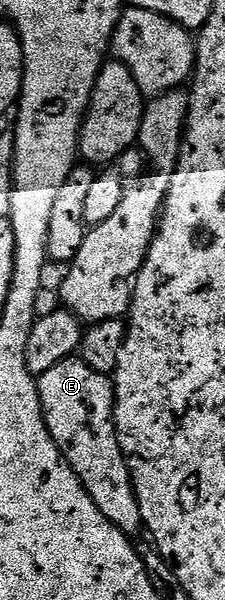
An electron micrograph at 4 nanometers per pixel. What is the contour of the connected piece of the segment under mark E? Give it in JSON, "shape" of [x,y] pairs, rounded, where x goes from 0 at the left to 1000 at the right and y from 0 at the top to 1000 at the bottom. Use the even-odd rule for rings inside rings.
{"shape":[[[316,595],[209,617],[169,628],[164,638],[191,678],[191,700],[209,705],[218,723],[298,765],[298,775],[333,785],[342,797],[369,805],[369,815],[387,818],[396,830],[413,830],[431,850],[449,850],[449,857],[467,857],[467,863],[547,887],[596,890],[600,885],[622,885],[636,880],[627,850],[600,828],[600,813],[582,808],[582,785],[564,780],[564,765],[516,723],[511,650],[498,632],[413,617],[369,600]]]}

